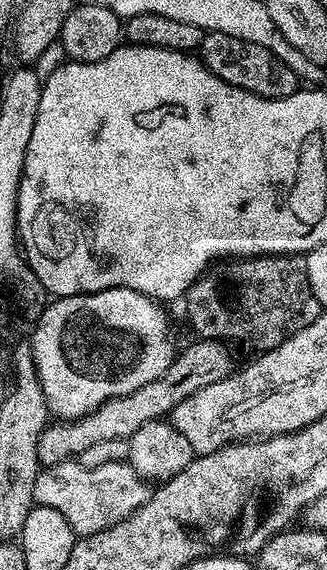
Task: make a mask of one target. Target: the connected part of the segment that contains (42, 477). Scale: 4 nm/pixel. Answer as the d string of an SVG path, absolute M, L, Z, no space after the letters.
M68 459L40 468L33 483L35 505L53 507L65 515L65 523L80 538L93 536L121 523L133 515L152 495L148 482L133 471L133 467L122 461L105 463L105 467L85 467L78 459Z

